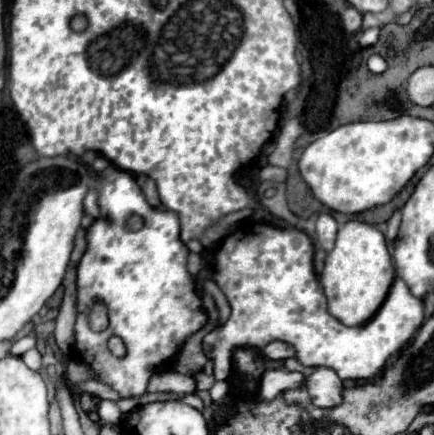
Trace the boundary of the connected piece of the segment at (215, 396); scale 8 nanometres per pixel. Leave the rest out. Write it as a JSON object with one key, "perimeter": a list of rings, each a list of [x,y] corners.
{"perimeter":[[[216,381],[212,388],[209,390],[209,394],[213,402],[218,402],[230,392],[230,385],[227,381]]]}

